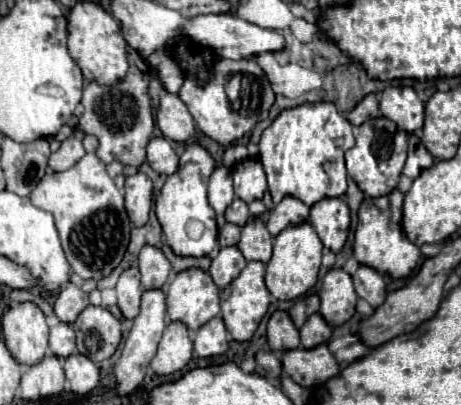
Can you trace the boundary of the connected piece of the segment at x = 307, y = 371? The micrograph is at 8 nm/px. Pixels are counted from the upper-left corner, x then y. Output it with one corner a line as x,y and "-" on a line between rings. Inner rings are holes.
320,344
314,350
290,350
284,352
284,372
302,388
314,388
314,384
324,384
326,380
340,374
334,354

